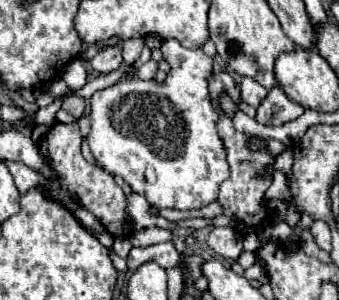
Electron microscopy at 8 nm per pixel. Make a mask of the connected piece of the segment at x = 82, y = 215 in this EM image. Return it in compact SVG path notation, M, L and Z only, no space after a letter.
M78 207L78 209L74 209L74 213L72 213L84 227L88 227L88 229L94 229L94 231L104 231L104 227L100 225L100 221L92 215L92 213L88 213L86 209L82 209L82 207Z

